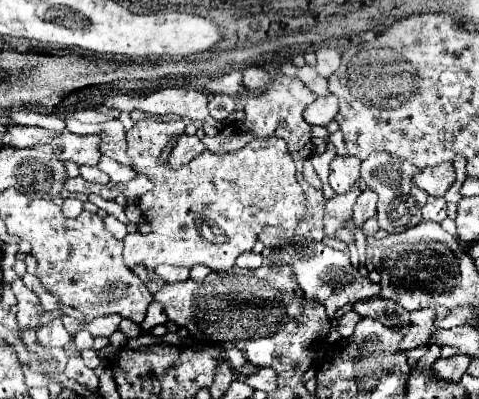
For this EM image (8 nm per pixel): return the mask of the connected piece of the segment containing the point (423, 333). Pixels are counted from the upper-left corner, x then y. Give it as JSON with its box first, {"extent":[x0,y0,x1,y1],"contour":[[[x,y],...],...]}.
{"extent":[401,309,435,351],"contour":[[[421,309],[411,313],[411,327],[409,333],[401,339],[401,349],[409,351],[419,345],[425,345],[431,337],[435,323],[433,323],[433,309]]]}

